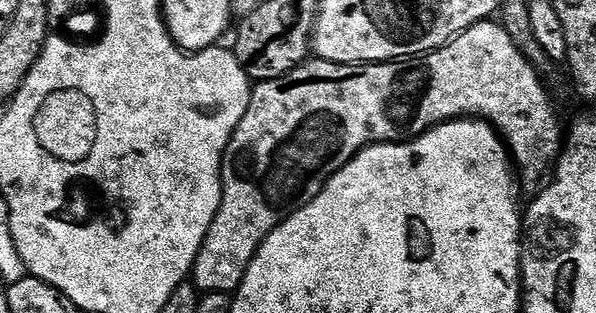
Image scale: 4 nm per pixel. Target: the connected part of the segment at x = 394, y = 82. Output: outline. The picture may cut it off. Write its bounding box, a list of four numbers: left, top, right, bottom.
[191,19,563,294]

